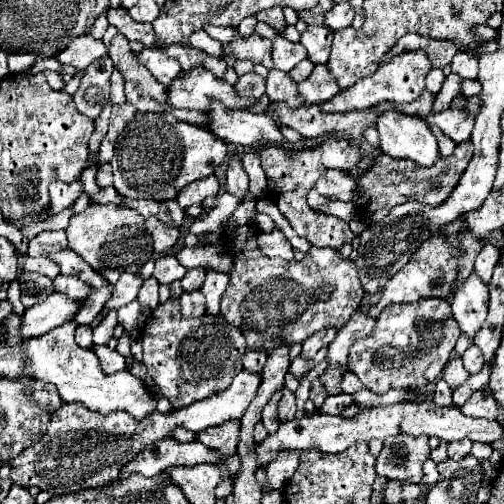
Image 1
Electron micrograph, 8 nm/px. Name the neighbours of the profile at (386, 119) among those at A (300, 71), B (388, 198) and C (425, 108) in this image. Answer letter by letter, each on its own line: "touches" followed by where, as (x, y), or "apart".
A: apart
B: touches (410, 160)
C: touches (404, 113)

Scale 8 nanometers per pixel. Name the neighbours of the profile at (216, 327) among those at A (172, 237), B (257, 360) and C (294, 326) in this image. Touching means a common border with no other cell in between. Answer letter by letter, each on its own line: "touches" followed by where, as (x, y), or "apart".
A: apart
B: touches (241, 359)
C: touches (238, 326)

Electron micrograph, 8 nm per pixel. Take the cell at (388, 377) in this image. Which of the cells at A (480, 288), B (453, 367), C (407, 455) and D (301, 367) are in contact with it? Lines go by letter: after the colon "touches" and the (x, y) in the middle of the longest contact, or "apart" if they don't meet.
A: touches (454, 317)
B: touches (445, 366)
C: apart
D: apart

